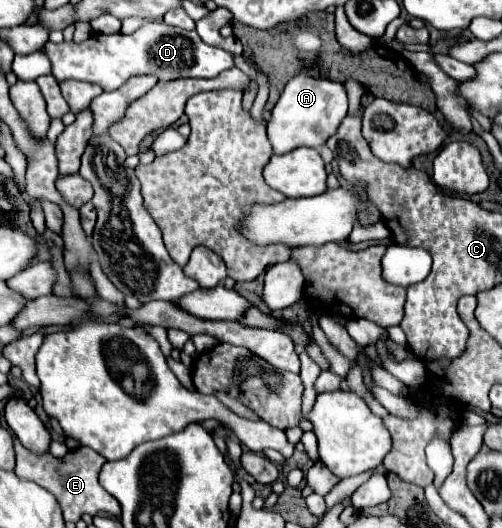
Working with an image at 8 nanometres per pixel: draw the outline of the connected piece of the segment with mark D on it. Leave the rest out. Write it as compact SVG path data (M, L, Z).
M145 21L143 27L137 29L133 35L121 35L121 33L103 35L103 33L95 33L83 43L59 43L59 45L47 41L43 45L43 51L51 61L51 73L53 73L53 77L57 81L65 81L65 79L89 81L89 83L101 85L103 91L113 91L119 85L123 85L129 77L143 75L143 73L157 75L159 81L171 81L171 79L179 79L179 77L207 77L207 79L211 79L211 77L217 77L221 71L227 71L227 69L235 67L233 53L203 43L201 37L197 35L197 31L171 27L171 25L167 25L163 21Z

